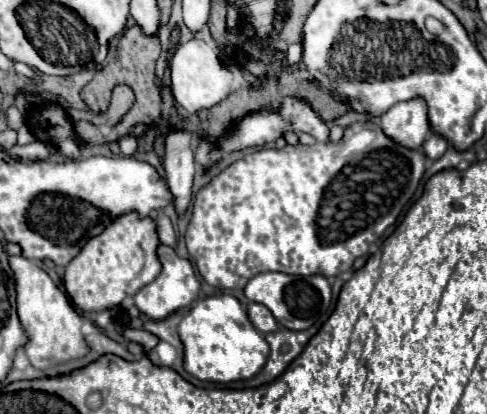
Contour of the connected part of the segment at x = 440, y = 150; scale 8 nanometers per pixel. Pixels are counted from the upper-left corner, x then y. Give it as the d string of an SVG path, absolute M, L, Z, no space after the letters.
M433 132L433 134L425 140L425 144L423 144L423 152L427 154L427 158L437 160L439 156L443 156L443 154L445 154L447 146L449 146L447 138L445 138L445 136L441 136L441 134L437 134L437 132Z

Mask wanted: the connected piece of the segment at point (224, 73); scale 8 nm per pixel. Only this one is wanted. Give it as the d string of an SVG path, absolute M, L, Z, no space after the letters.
M195 38L185 44L179 44L171 60L171 92L175 96L175 102L181 104L189 114L213 108L231 94L231 86L233 86L233 70L229 64L227 68L223 66L219 58L219 48L215 44L207 44Z

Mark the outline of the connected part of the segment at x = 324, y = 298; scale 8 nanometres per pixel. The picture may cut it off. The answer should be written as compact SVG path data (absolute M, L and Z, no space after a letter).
M261 272L247 282L245 296L251 302L259 302L259 304L267 306L281 326L285 326L289 330L297 330L297 328L307 330L321 318L323 312L329 310L331 284L321 274L291 276L291 274L283 274L283 272Z

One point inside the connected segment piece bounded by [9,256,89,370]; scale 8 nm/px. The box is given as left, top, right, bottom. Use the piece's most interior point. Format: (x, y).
(53, 325)

